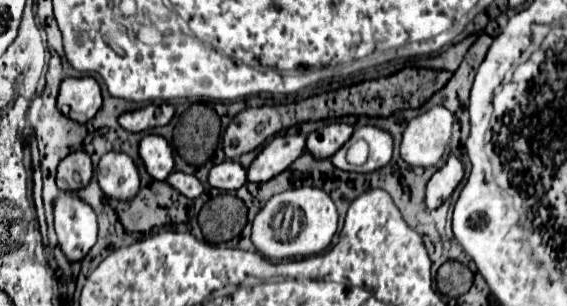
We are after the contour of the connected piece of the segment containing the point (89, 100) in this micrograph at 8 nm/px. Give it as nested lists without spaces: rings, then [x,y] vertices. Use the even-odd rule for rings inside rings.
[[[66,78],[60,86],[58,108],[74,122],[90,122],[102,108],[98,82],[94,78]]]

